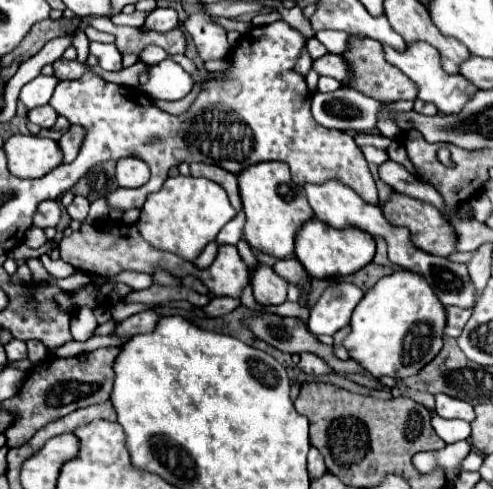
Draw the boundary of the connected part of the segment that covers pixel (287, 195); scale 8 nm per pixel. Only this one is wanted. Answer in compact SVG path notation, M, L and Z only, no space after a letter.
M259 162L237 174L239 194L245 212L243 238L251 248L257 248L275 258L285 258L295 250L295 232L313 218L313 210L305 200L305 192L289 176L285 162Z

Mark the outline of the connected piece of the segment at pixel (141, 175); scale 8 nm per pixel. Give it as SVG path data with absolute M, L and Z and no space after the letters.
M121 158L117 162L117 182L121 188L139 188L149 180L149 166L139 158Z

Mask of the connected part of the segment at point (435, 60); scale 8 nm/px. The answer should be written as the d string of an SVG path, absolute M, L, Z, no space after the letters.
M425 42L407 44L403 52L383 44L383 52L385 52L385 58L387 58L389 64L399 68L411 82L417 84L417 98L437 104L437 108L443 114L457 114L457 112L461 112L465 102L477 92L477 88L473 84L469 84L469 80L465 80L461 74L447 74L441 68L441 64L439 64L439 52L433 46L425 44Z

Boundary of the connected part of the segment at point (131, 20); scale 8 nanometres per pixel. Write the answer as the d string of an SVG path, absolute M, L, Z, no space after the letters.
M133 12L133 14L117 14L117 18L113 18L113 24L123 24L123 26L133 26L133 28L141 28L145 22L145 12Z

